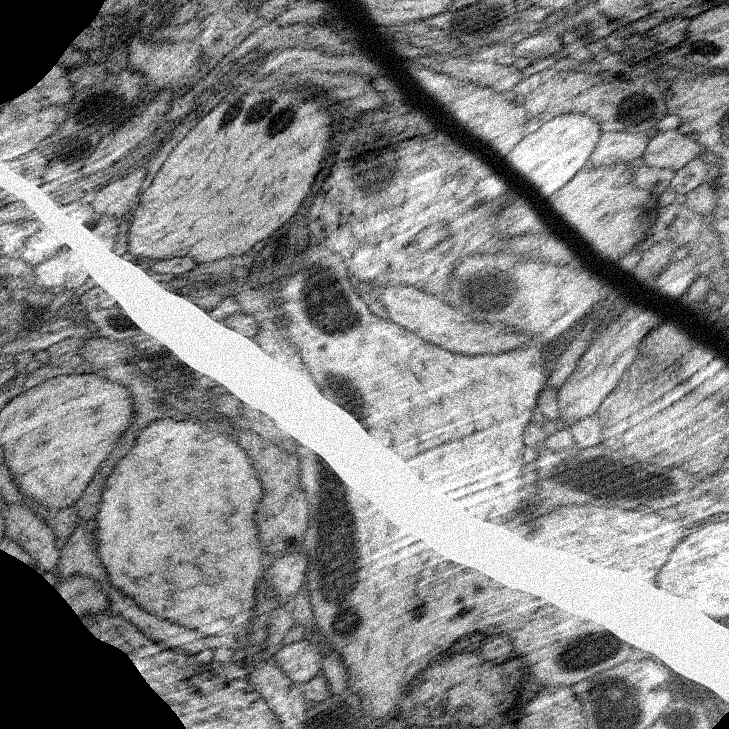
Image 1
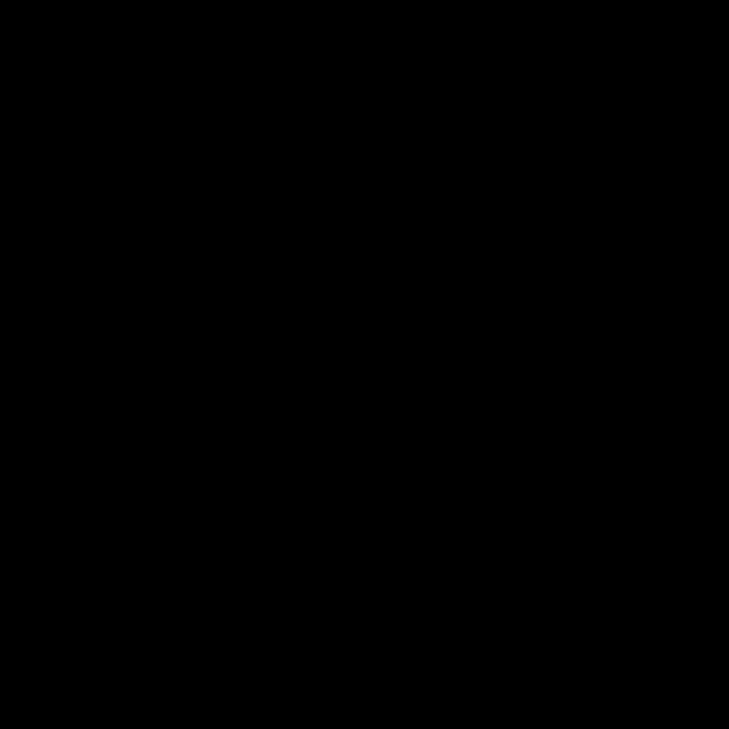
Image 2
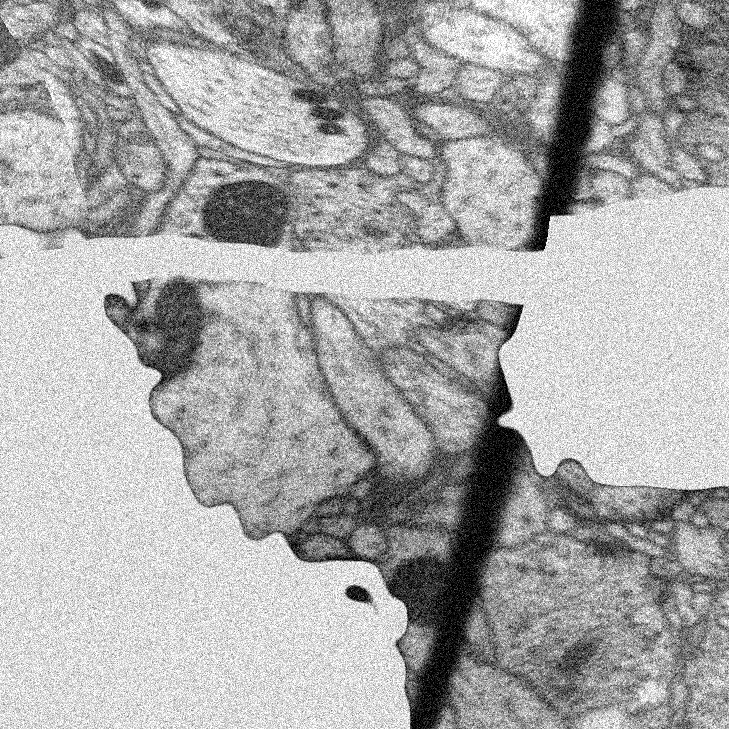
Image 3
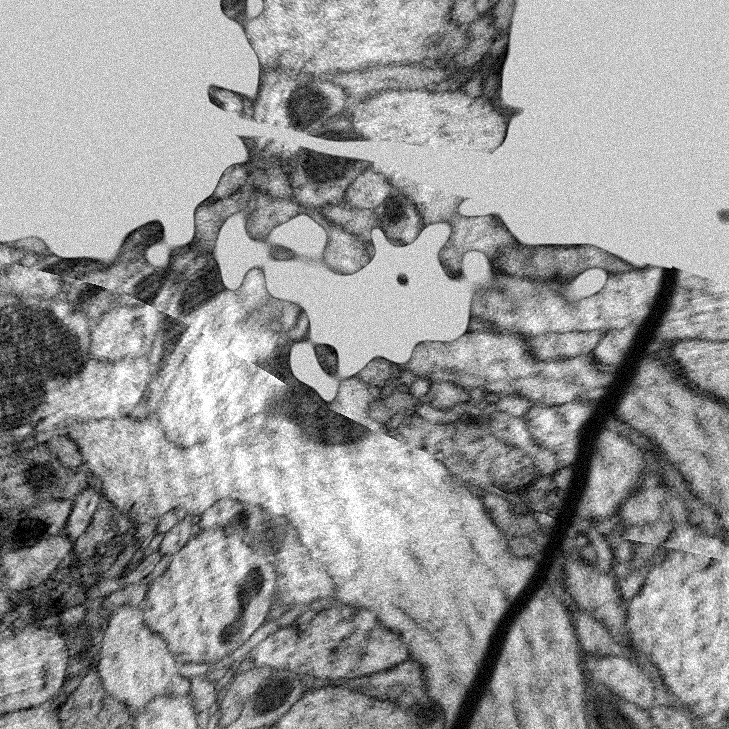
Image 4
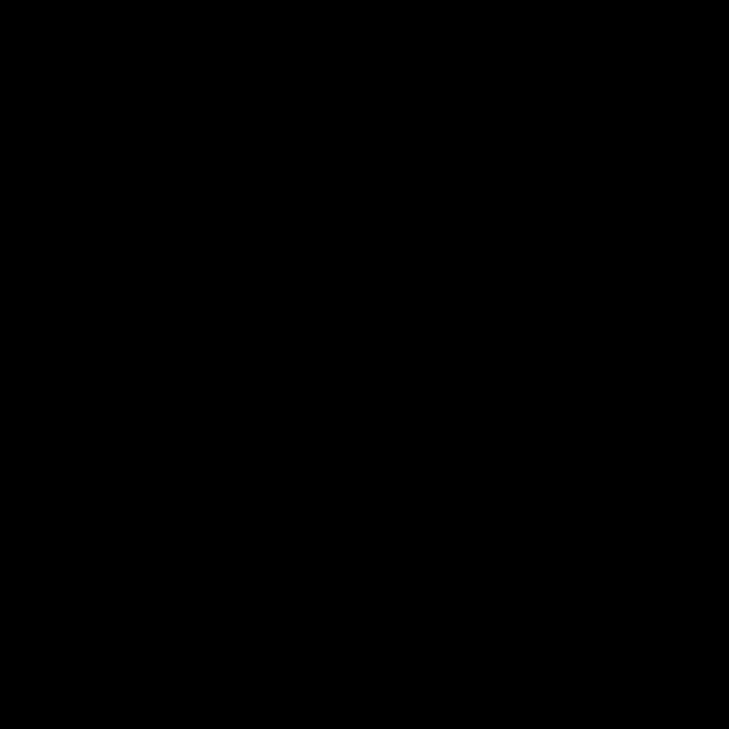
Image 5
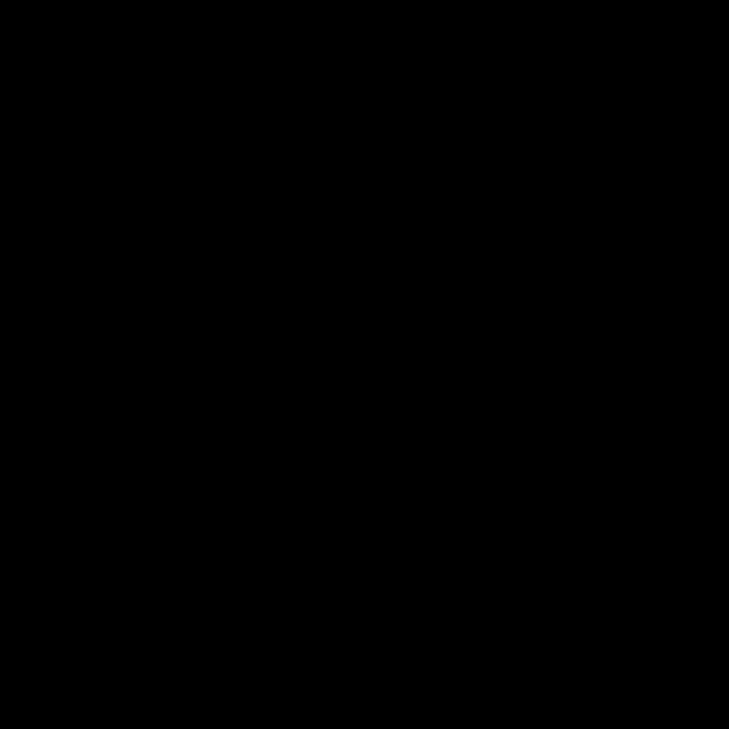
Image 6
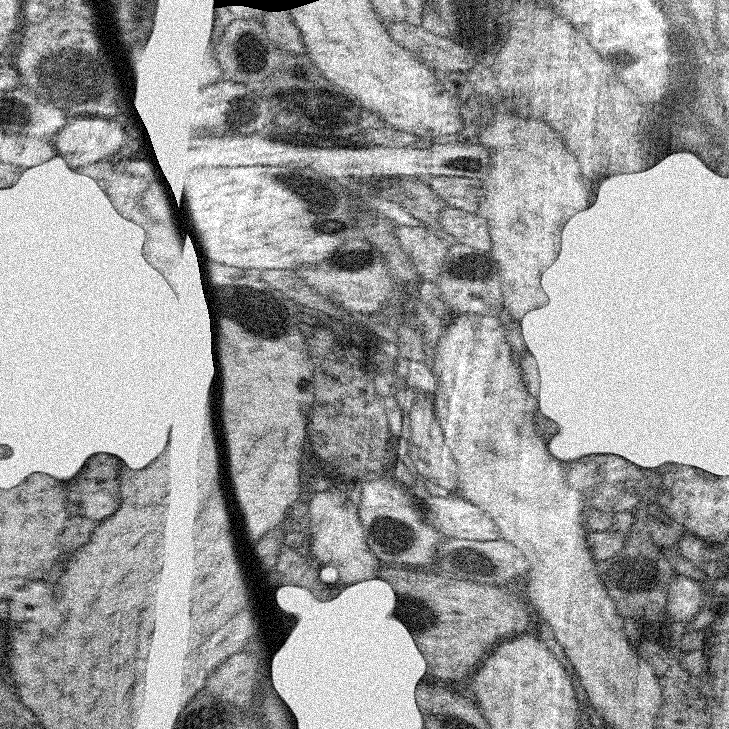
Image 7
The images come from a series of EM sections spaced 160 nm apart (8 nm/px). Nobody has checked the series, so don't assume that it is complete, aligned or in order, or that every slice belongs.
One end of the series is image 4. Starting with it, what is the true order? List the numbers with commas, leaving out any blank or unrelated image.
4, 7, 3, 1

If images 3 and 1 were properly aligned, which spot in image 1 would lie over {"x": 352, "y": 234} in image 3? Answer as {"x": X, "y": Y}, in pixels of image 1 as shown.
{"x": 402, "y": 243}

